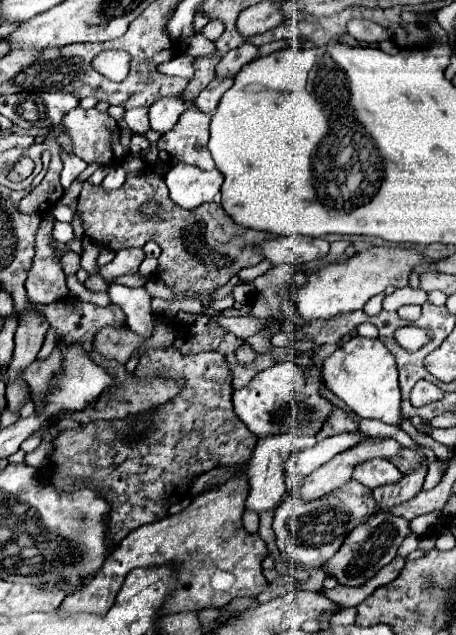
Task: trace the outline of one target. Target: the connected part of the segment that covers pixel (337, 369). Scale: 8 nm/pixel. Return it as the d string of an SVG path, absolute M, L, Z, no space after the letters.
M350 338L322 364L326 388L346 402L358 416L382 420L386 424L400 424L402 396L398 386L398 370L394 356L380 344L380 340Z

